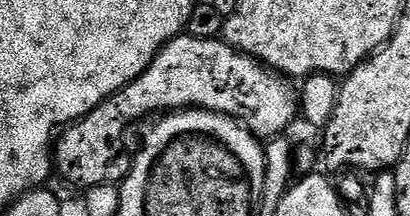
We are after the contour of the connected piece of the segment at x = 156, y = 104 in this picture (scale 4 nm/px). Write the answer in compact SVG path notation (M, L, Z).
M175 36L139 78L59 133L54 144L55 171L58 176L60 172L62 179L77 184L80 190L103 184L119 185L132 169L133 157L119 152L116 143L135 120L151 112L164 114L169 110L203 108L206 112L220 112L239 120L257 138L285 135L287 128L298 120L298 92L288 84L291 83L280 73L231 48L223 39Z

